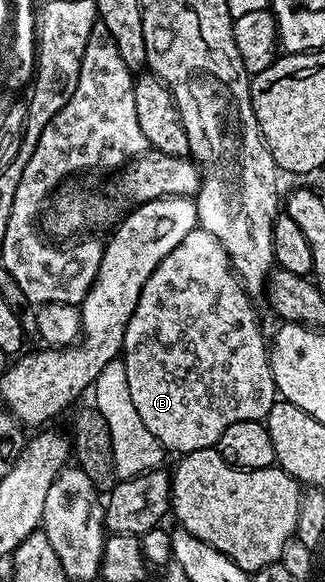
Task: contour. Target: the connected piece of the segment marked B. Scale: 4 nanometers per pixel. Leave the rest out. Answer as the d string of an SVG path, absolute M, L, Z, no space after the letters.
M199 226L191 229L187 238L183 238L183 242L155 266L151 278L147 278L135 314L131 314L131 322L127 322L123 359L131 402L135 402L139 418L143 418L143 426L147 426L162 448L170 453L212 448L227 426L248 420L264 421L278 399L273 367L269 364L267 336L265 340L252 303L215 234Z

